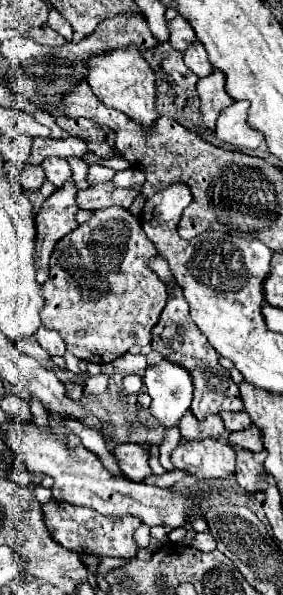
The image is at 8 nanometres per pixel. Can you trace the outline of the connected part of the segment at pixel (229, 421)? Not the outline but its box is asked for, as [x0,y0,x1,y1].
[220,410,252,432]

